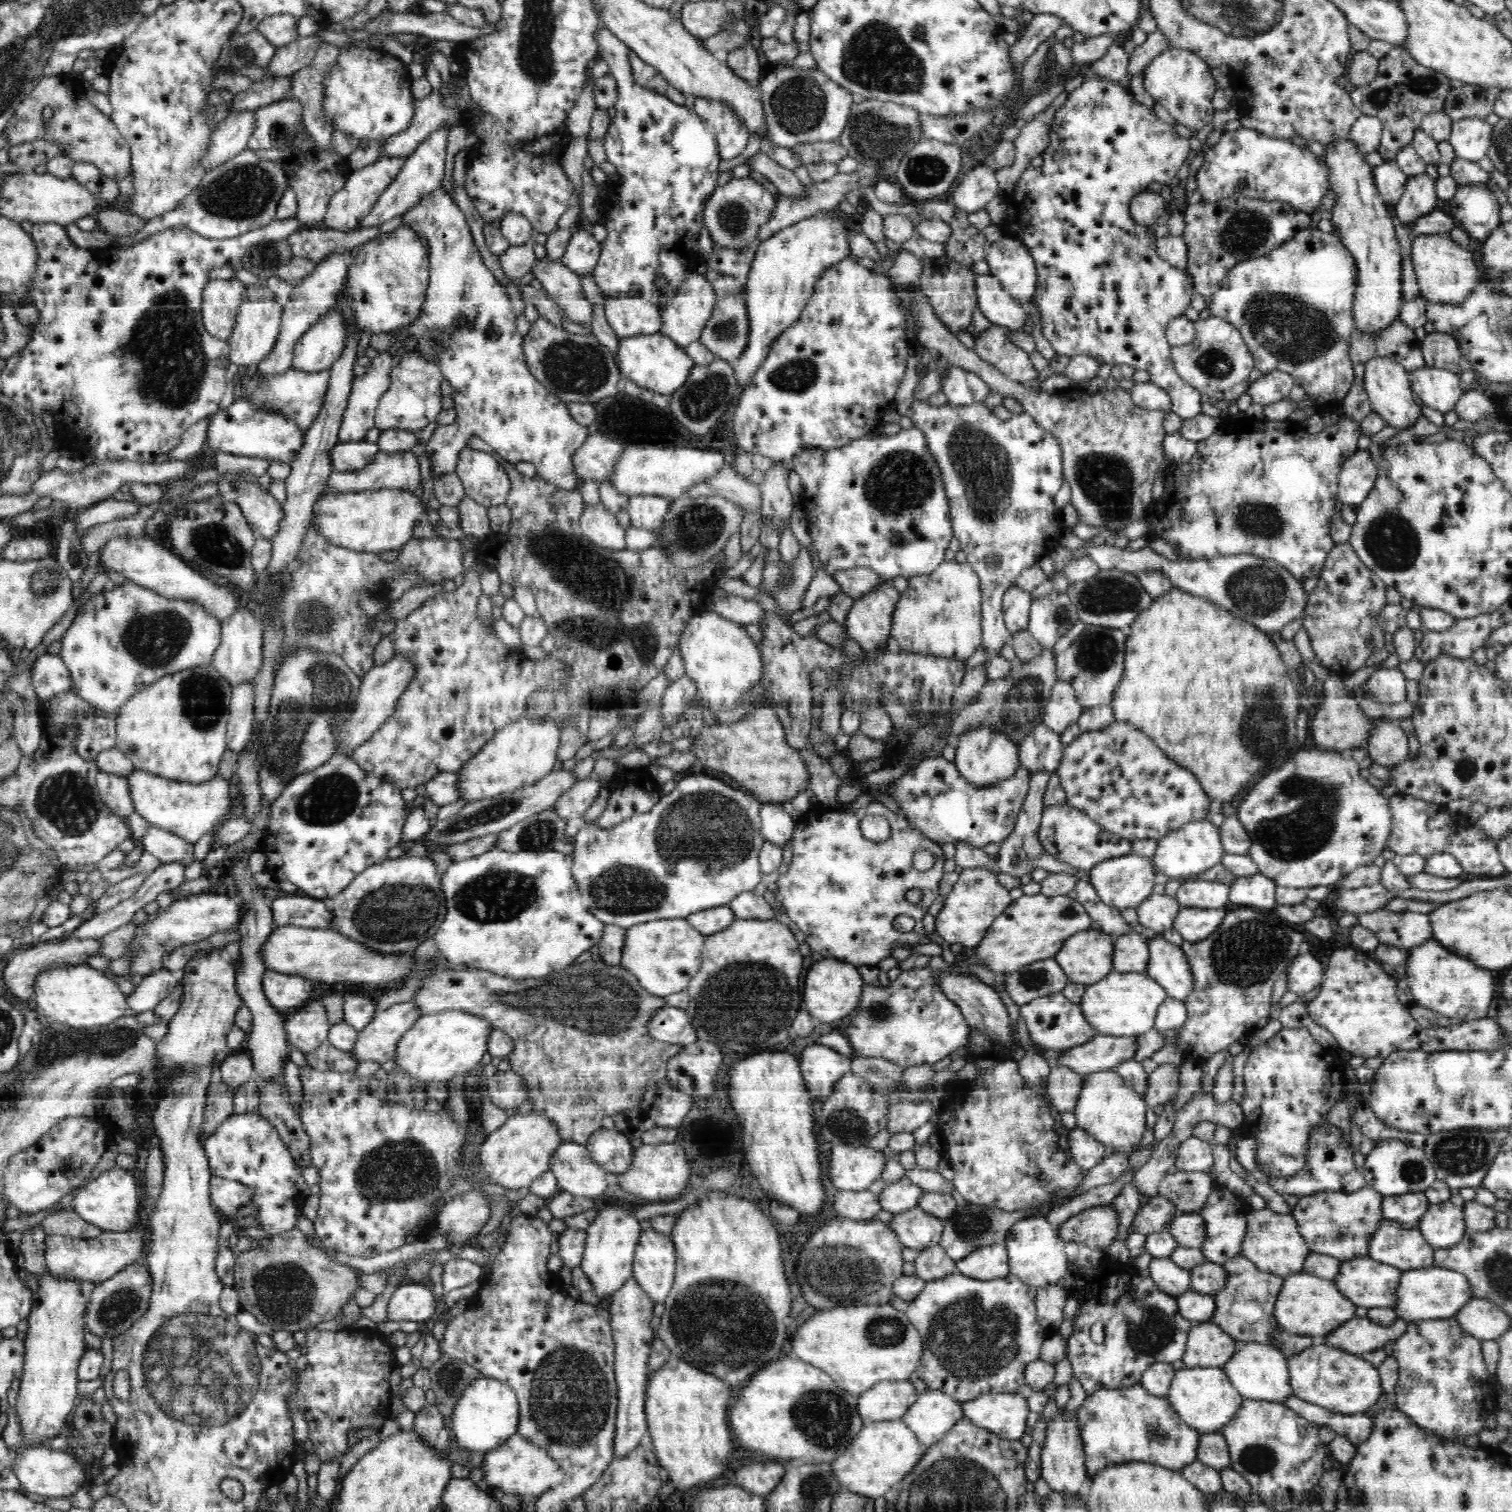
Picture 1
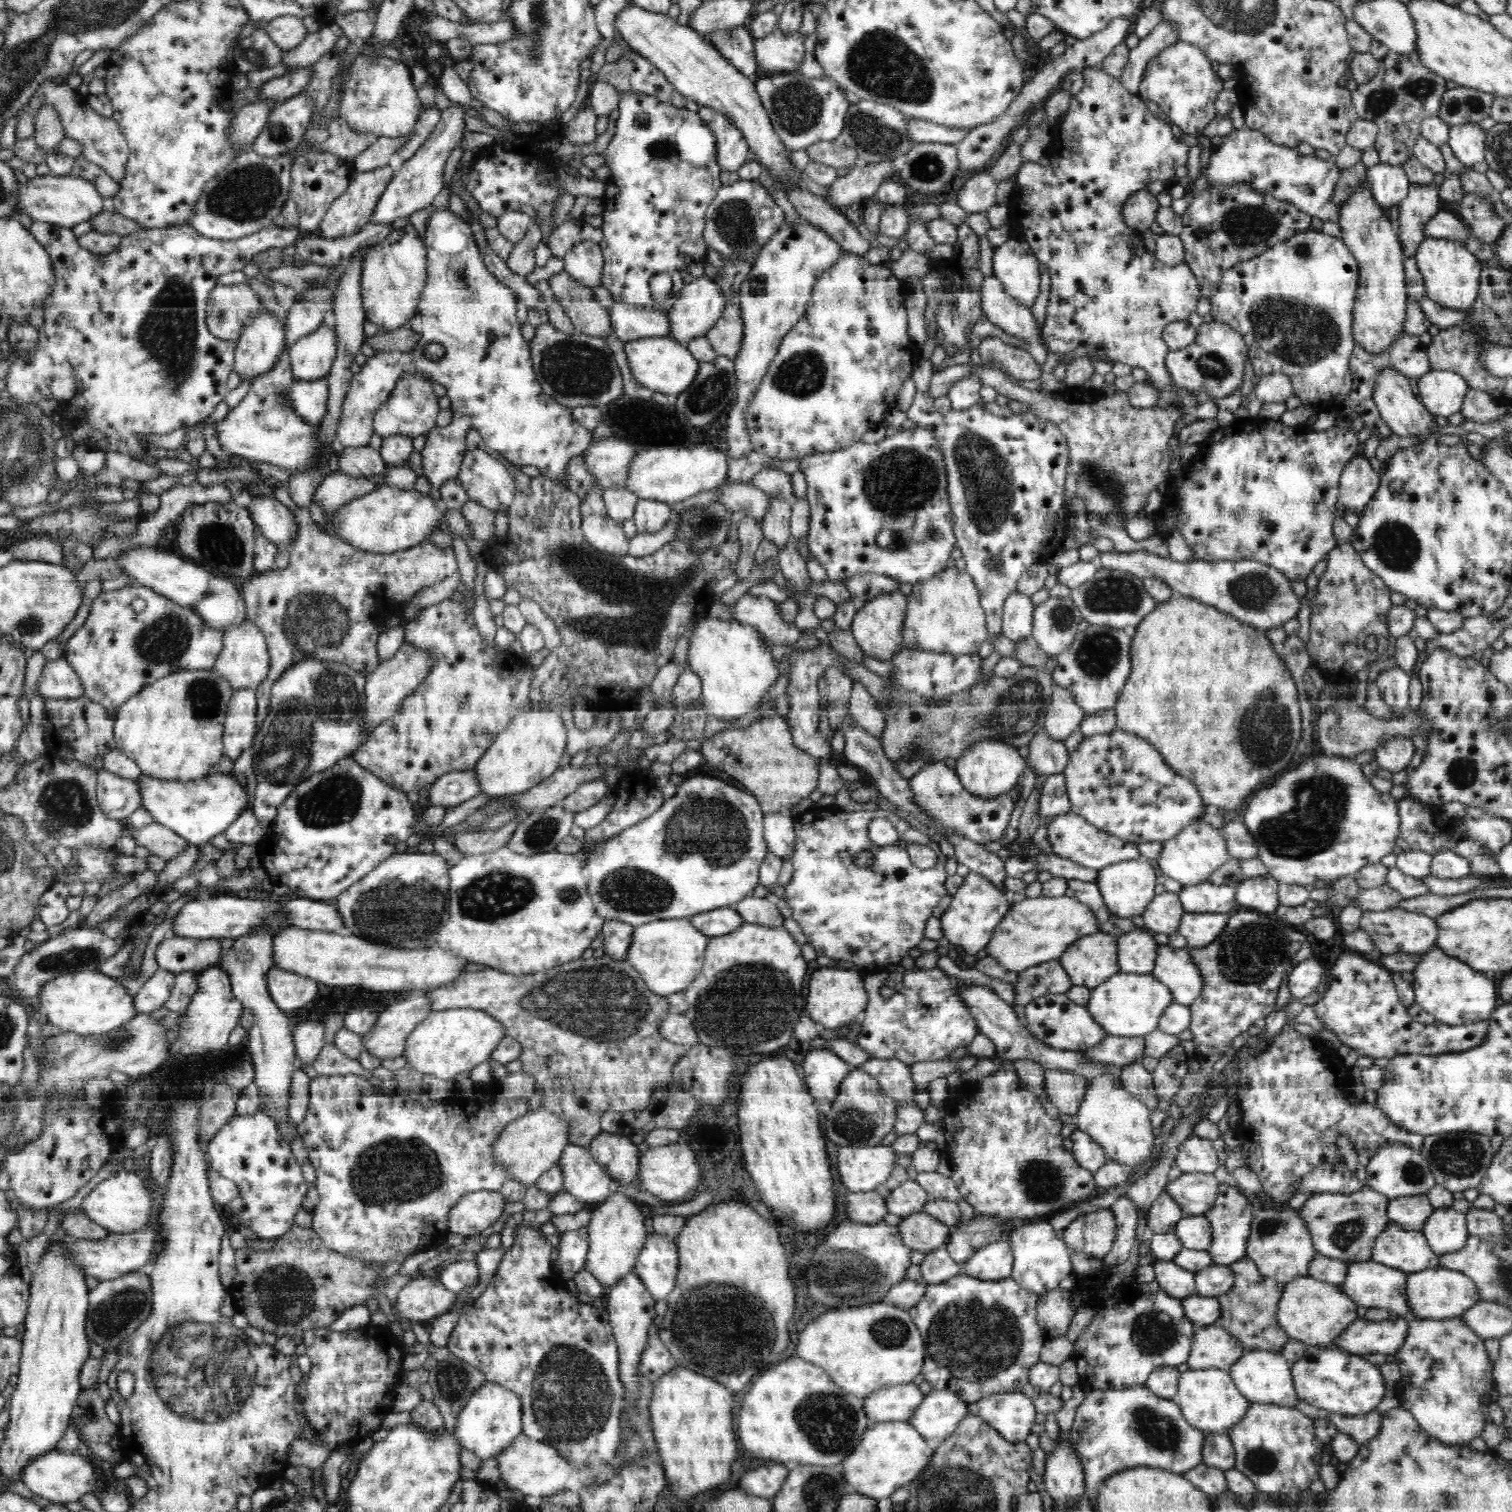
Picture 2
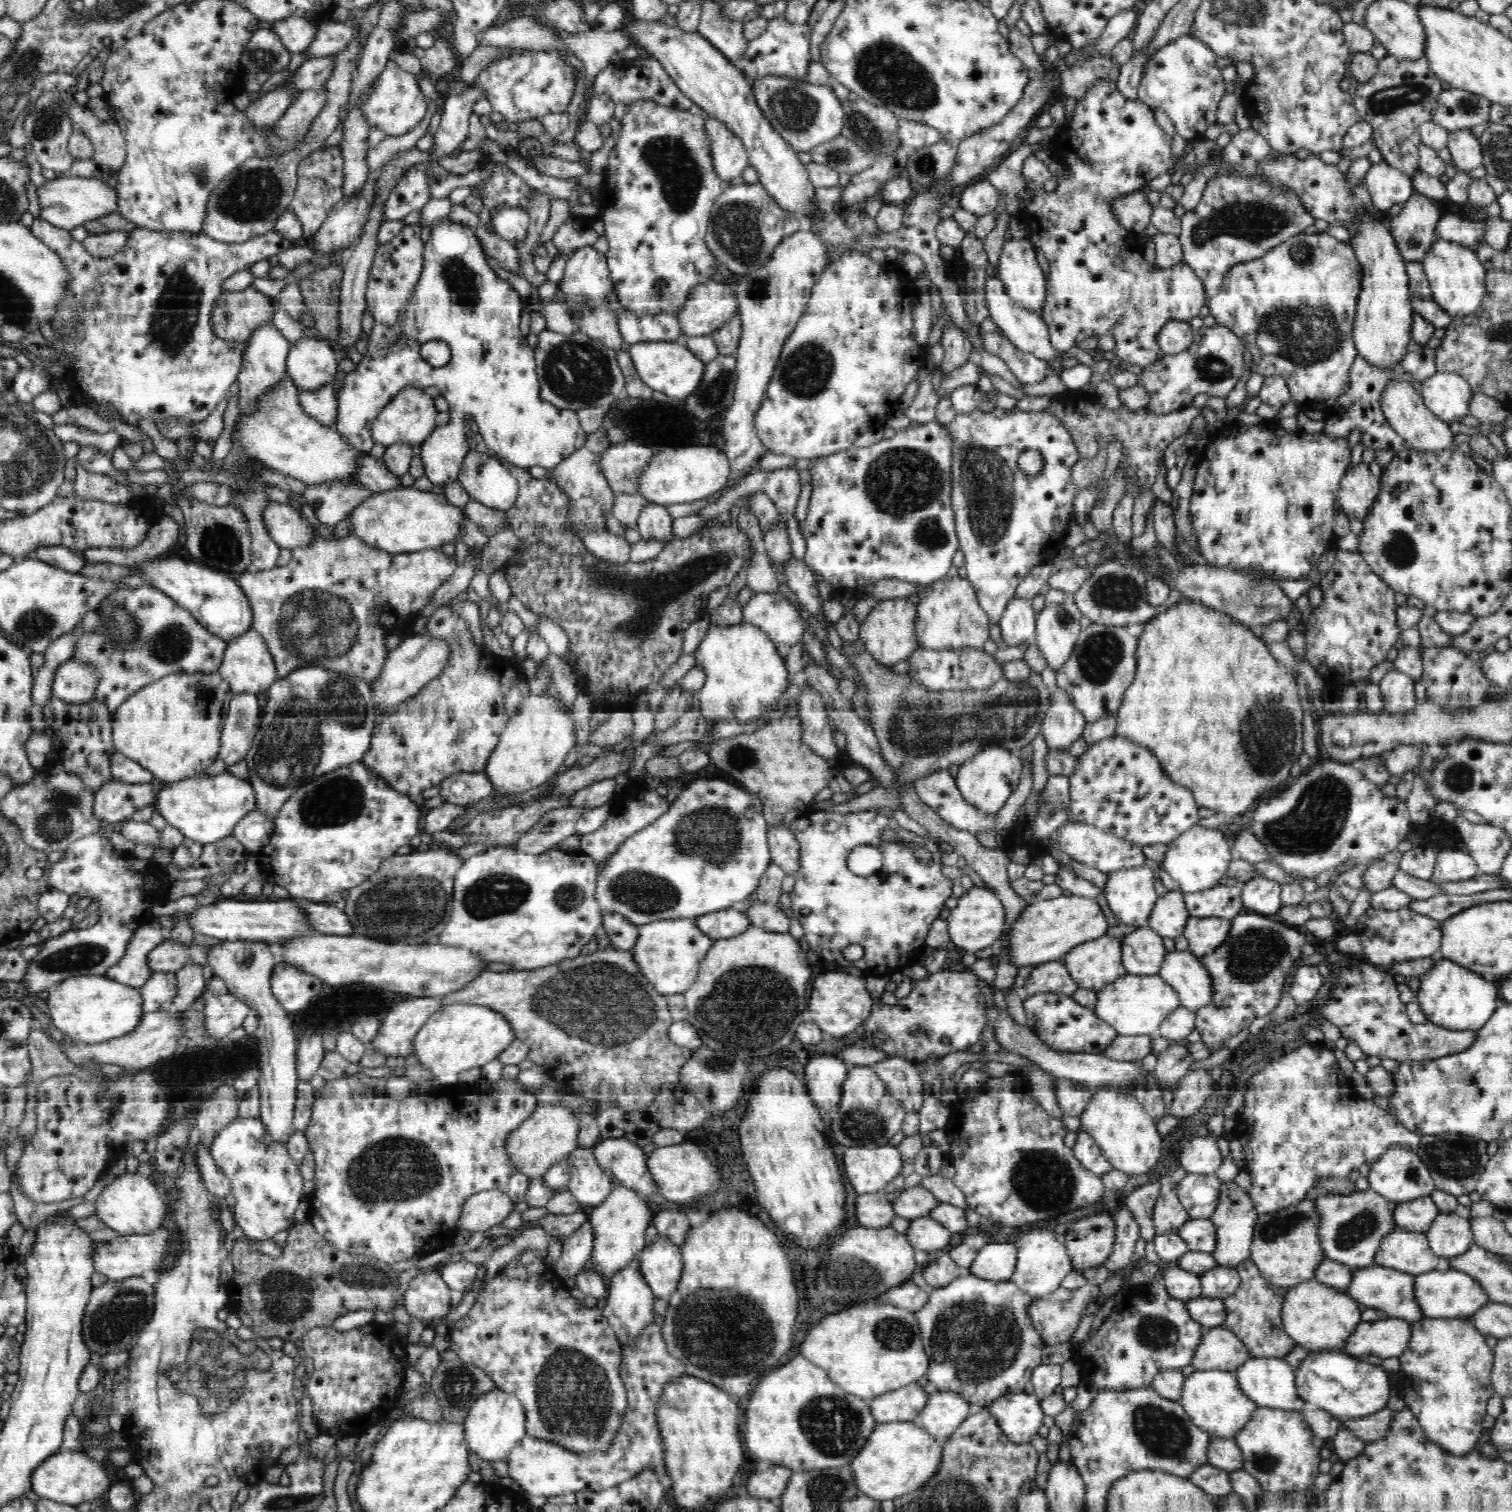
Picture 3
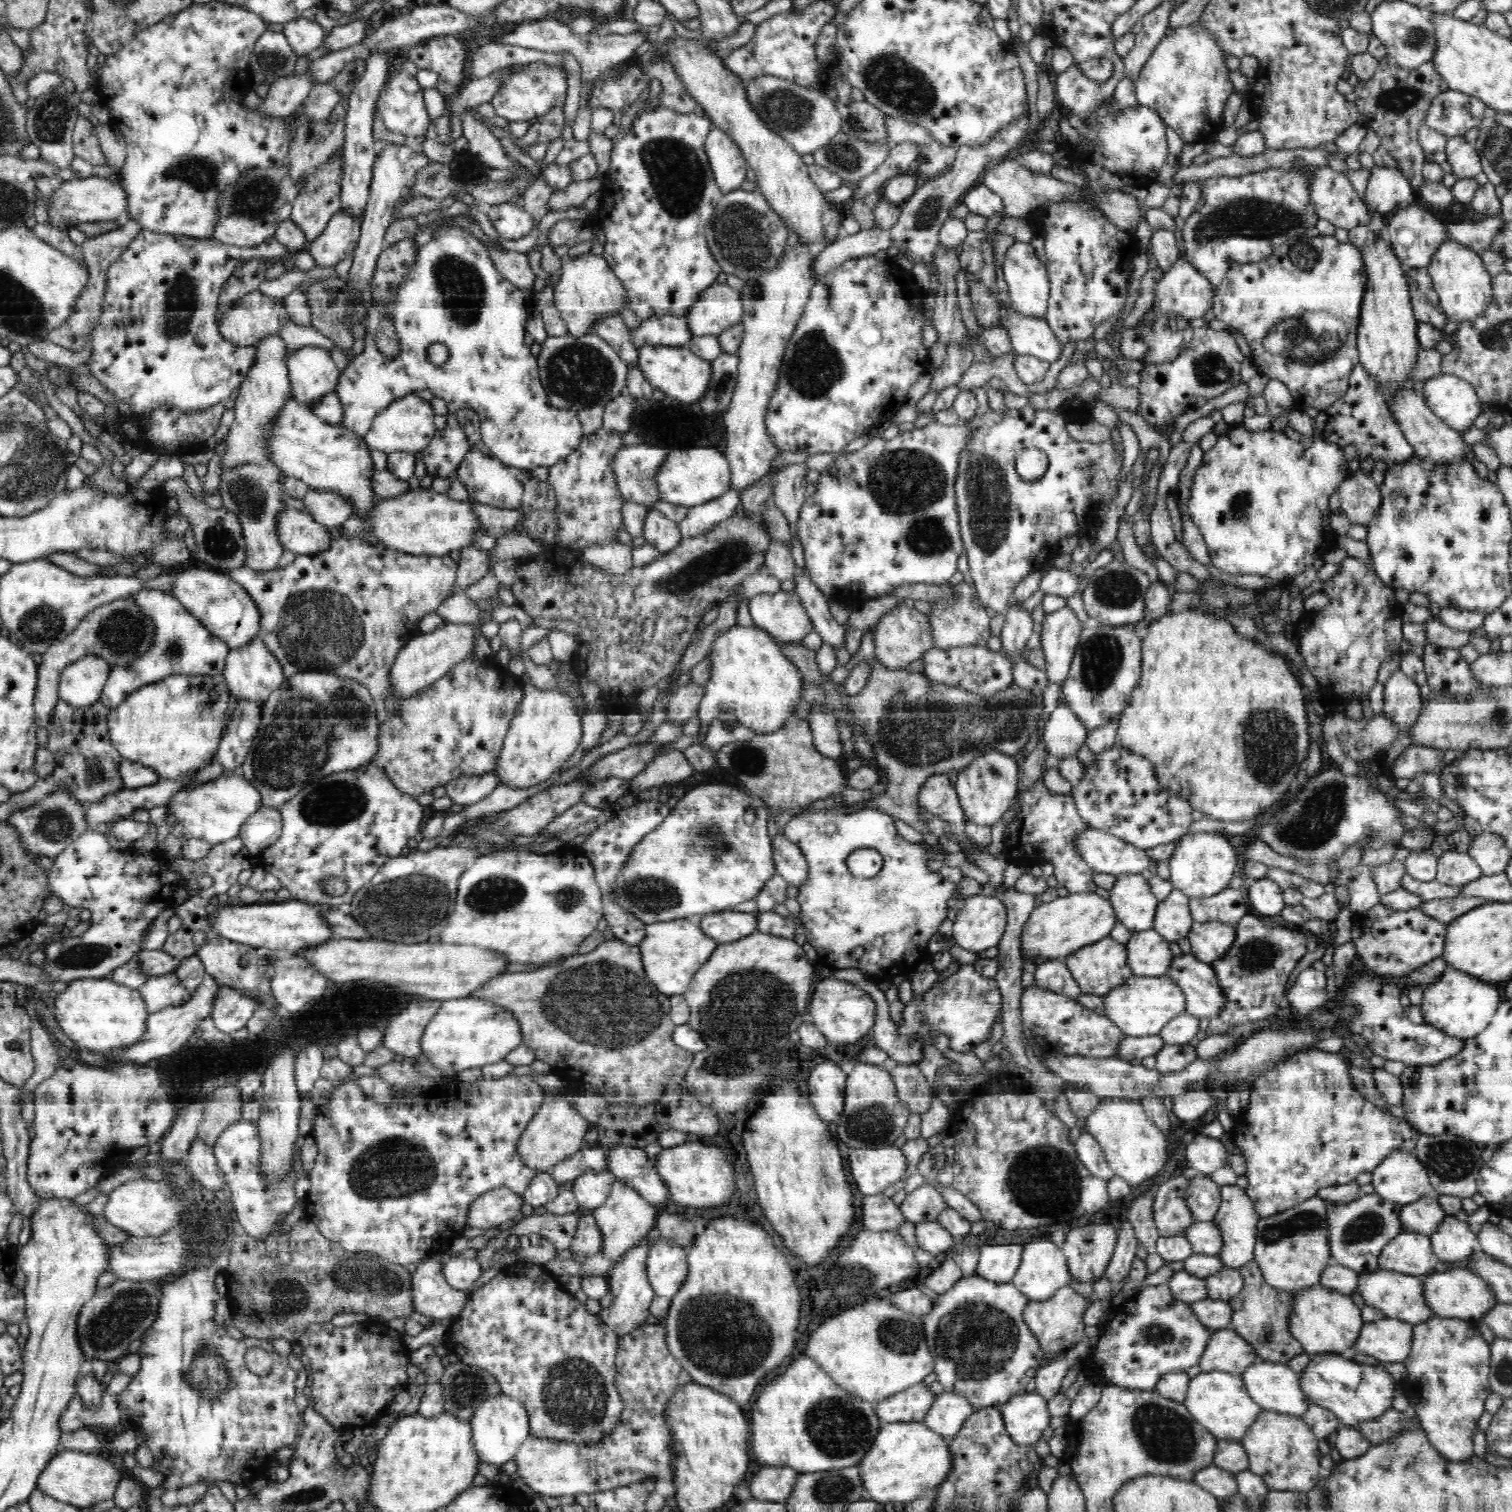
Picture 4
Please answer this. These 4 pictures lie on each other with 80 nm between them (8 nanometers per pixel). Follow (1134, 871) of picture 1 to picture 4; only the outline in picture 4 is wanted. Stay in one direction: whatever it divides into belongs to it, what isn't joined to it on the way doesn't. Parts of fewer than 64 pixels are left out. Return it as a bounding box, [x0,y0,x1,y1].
[1109,873,1159,932]

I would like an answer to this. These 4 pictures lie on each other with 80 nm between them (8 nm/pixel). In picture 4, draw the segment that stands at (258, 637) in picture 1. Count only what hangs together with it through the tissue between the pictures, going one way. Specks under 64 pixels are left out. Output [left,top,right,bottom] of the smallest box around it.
[222,637,286,706]

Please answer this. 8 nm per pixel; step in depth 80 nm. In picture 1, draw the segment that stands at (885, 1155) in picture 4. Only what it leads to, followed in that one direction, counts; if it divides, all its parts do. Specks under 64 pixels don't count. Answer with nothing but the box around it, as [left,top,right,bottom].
[828,1145,885,1191]

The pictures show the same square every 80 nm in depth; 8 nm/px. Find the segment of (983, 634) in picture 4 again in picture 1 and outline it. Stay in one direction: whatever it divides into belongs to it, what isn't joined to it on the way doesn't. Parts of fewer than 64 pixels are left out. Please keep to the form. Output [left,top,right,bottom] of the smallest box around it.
[892,561,983,660]

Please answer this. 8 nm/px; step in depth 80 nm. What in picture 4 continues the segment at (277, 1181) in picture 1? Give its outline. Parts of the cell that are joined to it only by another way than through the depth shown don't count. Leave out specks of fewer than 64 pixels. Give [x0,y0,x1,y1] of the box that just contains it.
[212,1119,301,1240]

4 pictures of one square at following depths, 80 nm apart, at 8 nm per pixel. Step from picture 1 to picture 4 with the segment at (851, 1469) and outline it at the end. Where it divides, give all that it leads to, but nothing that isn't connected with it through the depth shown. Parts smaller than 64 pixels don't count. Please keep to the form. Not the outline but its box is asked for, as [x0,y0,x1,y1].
[858,1421,955,1503]

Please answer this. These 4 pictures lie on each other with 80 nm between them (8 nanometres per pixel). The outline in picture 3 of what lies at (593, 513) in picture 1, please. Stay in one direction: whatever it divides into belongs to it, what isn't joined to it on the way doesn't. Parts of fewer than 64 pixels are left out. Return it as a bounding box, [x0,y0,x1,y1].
[583,531,631,564]

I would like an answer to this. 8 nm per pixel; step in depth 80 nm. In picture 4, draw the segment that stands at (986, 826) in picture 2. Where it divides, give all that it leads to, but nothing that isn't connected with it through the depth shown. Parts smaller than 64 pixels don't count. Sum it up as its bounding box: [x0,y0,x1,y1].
[918,774,969,823]

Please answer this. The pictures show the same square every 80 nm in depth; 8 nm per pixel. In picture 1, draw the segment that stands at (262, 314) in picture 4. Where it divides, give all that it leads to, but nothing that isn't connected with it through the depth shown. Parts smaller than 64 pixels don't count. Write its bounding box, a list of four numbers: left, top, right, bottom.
[203,279,249,340]

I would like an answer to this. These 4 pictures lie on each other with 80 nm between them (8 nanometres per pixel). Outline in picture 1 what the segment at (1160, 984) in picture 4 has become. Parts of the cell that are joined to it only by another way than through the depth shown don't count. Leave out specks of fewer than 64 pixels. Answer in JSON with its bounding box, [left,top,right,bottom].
[1079,970,1168,1037]

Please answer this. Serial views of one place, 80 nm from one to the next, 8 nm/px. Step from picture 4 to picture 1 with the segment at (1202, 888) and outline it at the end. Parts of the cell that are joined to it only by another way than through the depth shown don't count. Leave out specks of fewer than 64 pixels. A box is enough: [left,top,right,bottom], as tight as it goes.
[1151,818,1224,879]

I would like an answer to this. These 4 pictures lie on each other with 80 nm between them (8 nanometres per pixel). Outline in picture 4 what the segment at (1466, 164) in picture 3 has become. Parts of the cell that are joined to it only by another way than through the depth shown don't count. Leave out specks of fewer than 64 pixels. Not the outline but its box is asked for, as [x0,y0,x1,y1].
[1445,135,1483,178]

